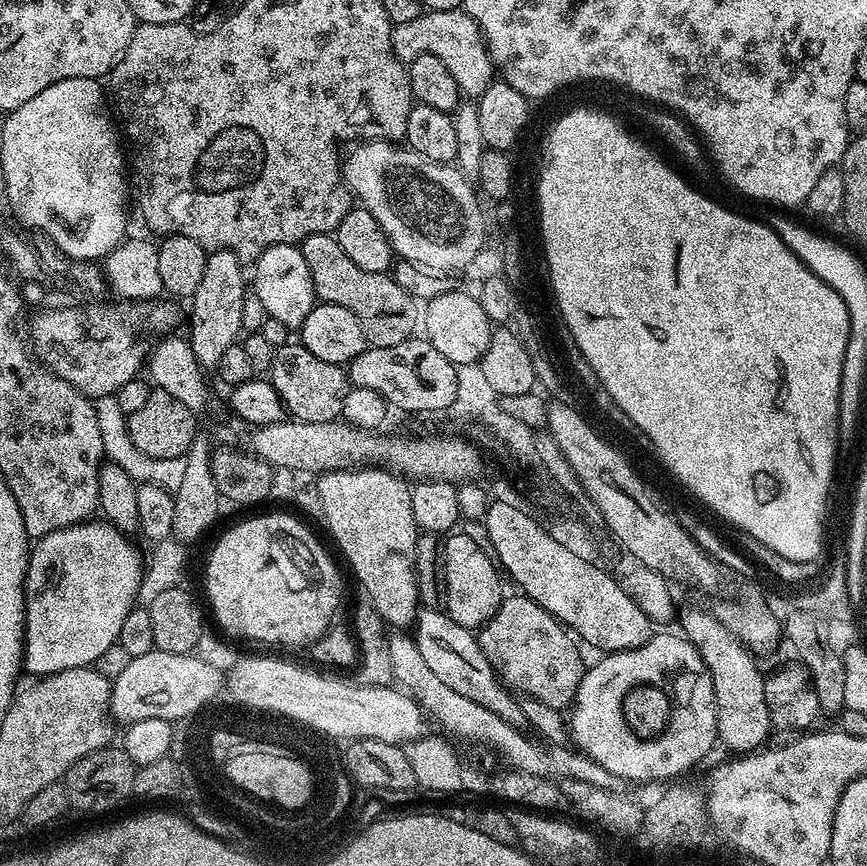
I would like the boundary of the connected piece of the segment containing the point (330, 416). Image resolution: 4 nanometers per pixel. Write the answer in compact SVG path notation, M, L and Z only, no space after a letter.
M289 342L276 349L270 379L278 398L282 398L285 413L302 422L330 422L341 419L342 402L350 387L347 371L334 362L322 362L299 342Z

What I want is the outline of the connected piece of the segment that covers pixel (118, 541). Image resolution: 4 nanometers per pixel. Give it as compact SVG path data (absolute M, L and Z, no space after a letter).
M93 518L83 524L75 524L62 530L54 530L50 534L39 537L31 545L28 557L28 573L24 579L24 663L22 665L25 673L33 672L33 677L41 678L54 675L62 670L71 668L86 668L92 666L100 654L109 650L110 646L117 643L120 639L120 624L125 621L126 614L137 607L140 583L143 581L145 570L145 557L134 545L131 544L129 537L123 532L119 532L112 524L100 518Z

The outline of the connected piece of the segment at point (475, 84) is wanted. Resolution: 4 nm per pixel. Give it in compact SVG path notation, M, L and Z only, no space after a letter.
M463 10L445 12L425 11L414 22L397 24L392 29L392 52L402 62L410 62L422 54L434 54L458 82L461 93L468 98L479 98L492 85L494 65L488 53L488 43L474 18Z

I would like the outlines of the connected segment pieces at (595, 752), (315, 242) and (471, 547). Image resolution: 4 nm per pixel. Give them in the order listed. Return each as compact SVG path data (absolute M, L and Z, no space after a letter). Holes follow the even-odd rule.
M664 630L659 634L653 634L649 639L637 648L630 650L622 650L621 652L610 652L601 655L600 661L596 665L589 667L584 673L582 682L576 691L576 697L570 705L570 733L571 743L575 745L579 751L588 756L594 762L598 762L598 766L606 766L606 770L610 770L610 774L620 776L625 782L632 780L668 780L680 778L683 772L688 772L712 747L717 747L718 737L716 735L716 691L712 685L712 676L708 672L708 668L704 664L700 652L696 649L695 644L691 644L685 640L683 635L677 634L672 630Z
M326 232L300 241L298 247L302 258L306 258L306 266L310 266L317 301L350 310L362 325L364 339L371 347L398 346L398 342L413 339L412 331L418 328L418 304L392 274L362 270L338 246L335 235Z
M461 530L451 533L443 541L444 573L446 574L446 611L458 626L479 630L498 610L506 589L500 585L501 569L486 558L486 553ZM449 539L449 540L448 540Z

